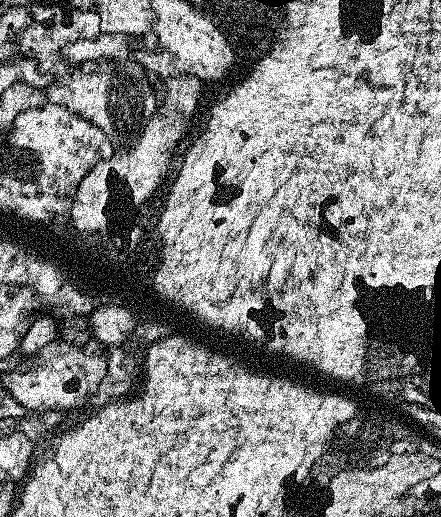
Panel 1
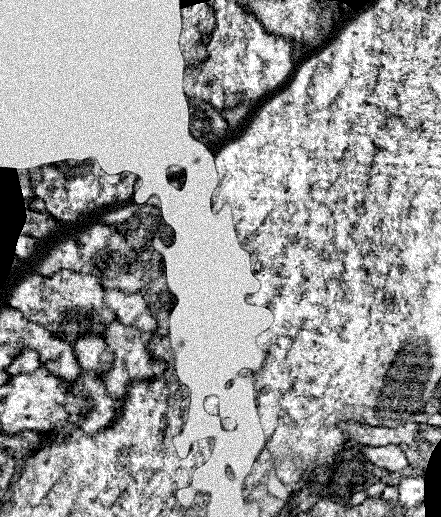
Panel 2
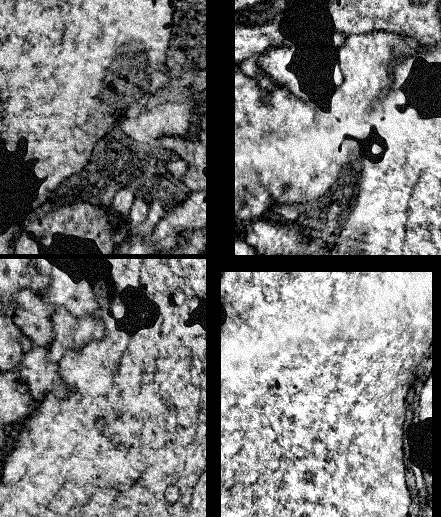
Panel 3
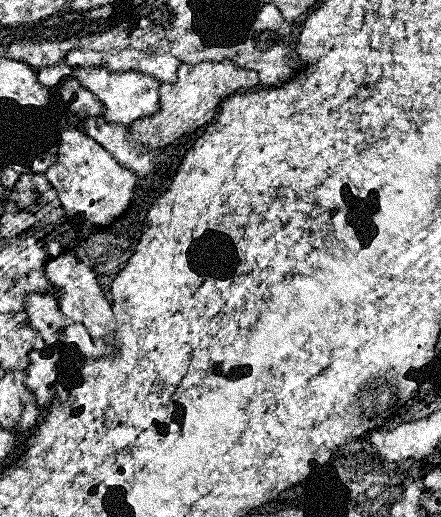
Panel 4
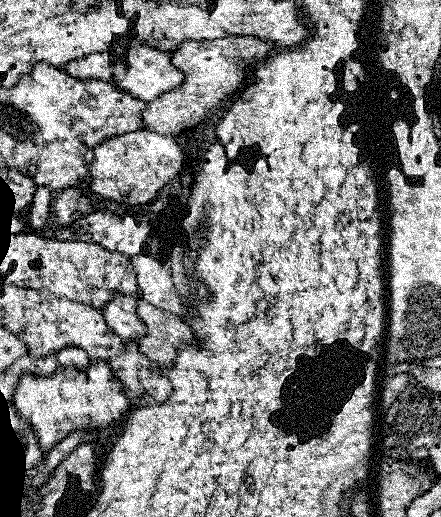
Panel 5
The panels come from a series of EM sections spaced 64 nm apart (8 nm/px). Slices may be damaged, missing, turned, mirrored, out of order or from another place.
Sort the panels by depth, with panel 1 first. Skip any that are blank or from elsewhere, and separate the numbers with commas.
1, 2, 5, 3, 4

